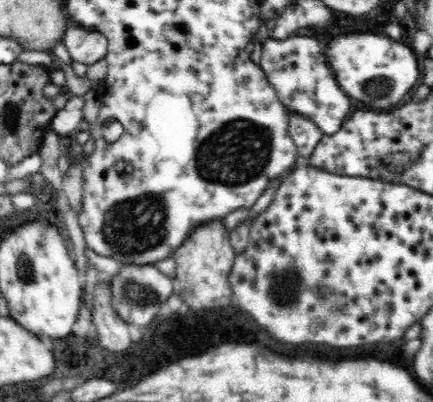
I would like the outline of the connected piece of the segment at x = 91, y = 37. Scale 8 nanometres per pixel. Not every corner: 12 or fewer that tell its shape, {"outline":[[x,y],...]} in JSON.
{"outline":[[68,26],[62,42],[75,63],[99,65],[105,35]]}

